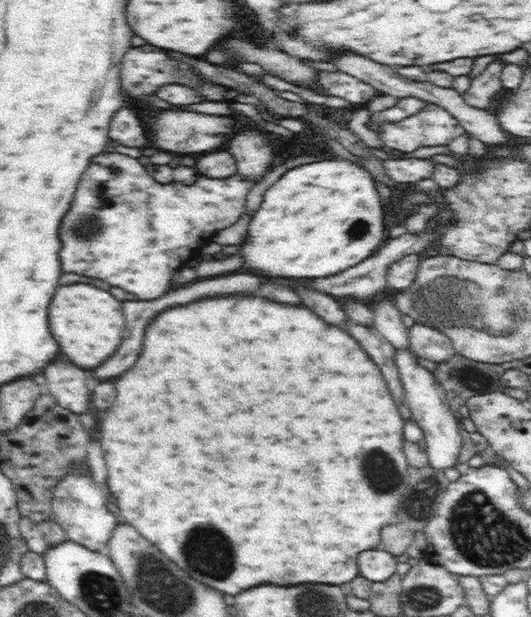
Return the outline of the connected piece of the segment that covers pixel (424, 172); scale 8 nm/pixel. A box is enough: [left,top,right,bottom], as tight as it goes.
[384,158,439,183]

